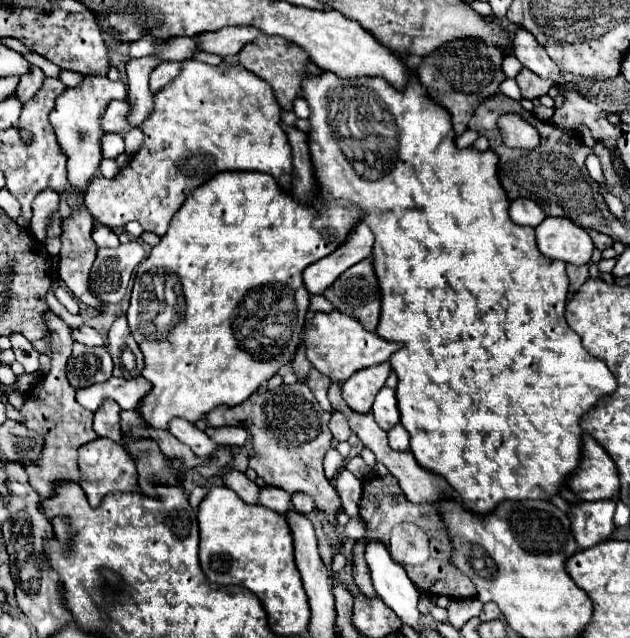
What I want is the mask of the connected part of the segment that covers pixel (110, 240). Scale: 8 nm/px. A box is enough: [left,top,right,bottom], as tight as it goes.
[93,226,119,248]

